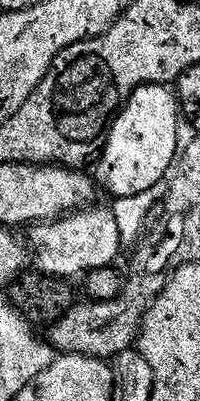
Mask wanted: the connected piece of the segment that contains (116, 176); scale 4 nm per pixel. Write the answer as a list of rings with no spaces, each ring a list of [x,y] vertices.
[[[142,86],[133,92],[126,106],[111,122],[107,143],[98,155],[97,182],[115,198],[149,192],[153,184],[172,173],[177,143],[177,126],[181,121],[178,97],[166,86]]]

